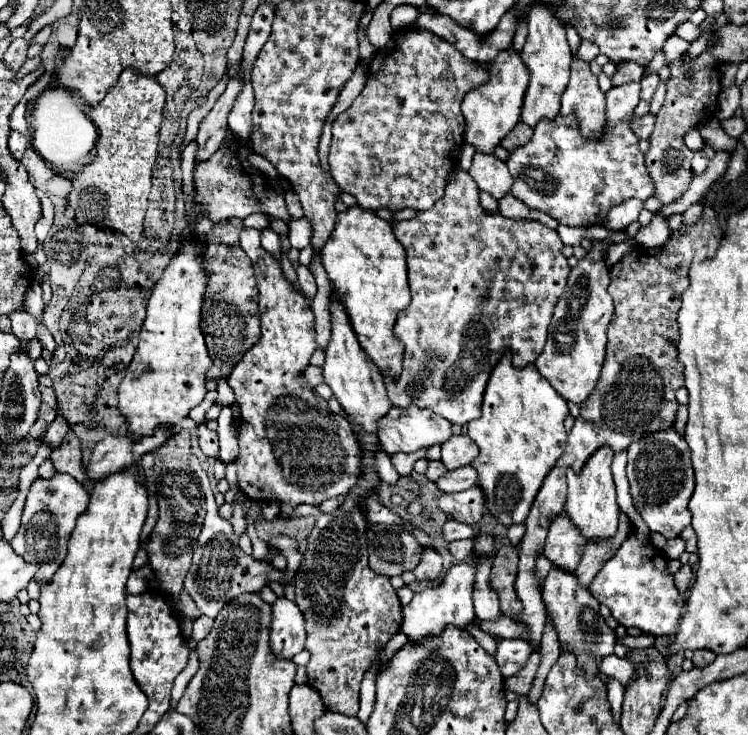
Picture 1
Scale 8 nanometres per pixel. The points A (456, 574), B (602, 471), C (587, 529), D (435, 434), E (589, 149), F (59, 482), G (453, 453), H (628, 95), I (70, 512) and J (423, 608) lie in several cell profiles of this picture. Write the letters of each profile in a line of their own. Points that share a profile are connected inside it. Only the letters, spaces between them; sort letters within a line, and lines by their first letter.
A J
B C
D
E H
F I
G

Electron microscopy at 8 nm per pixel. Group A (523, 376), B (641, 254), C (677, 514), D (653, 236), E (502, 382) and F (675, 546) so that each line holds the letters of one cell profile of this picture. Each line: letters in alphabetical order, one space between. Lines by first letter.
A E
B
C
D
F

